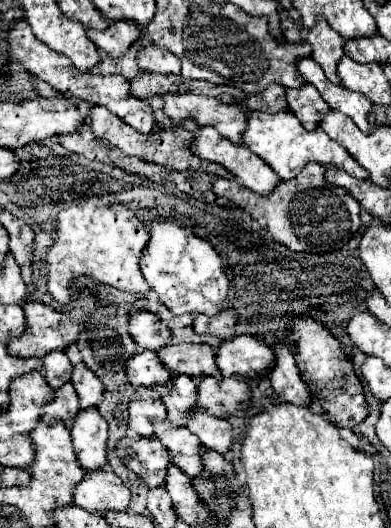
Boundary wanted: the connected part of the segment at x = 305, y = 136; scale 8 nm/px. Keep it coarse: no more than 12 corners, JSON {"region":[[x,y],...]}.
{"region":[[248,112],[244,144],[282,180],[308,162],[368,172],[292,112]]}

